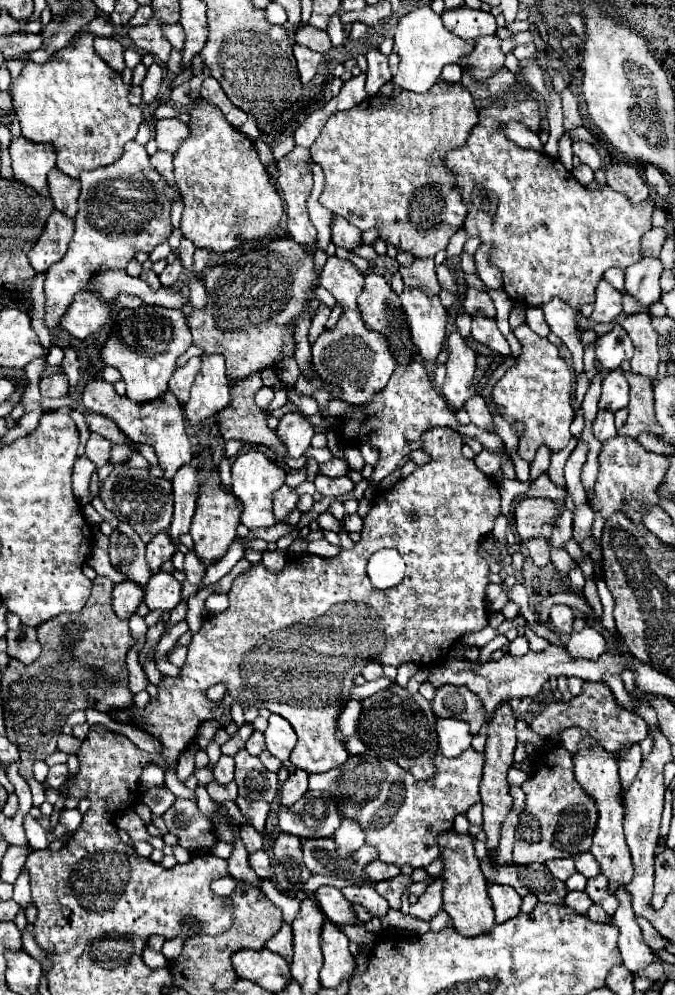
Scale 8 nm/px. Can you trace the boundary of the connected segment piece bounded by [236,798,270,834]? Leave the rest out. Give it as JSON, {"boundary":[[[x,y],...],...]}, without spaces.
{"boundary":[[[238,798],[236,804],[238,804],[240,812],[244,814],[244,818],[250,822],[250,826],[254,826],[260,834],[264,834],[264,826],[266,826],[266,818],[268,818],[268,812],[270,812],[270,804],[262,802],[262,800],[250,802],[250,800],[244,800],[244,798]]]}

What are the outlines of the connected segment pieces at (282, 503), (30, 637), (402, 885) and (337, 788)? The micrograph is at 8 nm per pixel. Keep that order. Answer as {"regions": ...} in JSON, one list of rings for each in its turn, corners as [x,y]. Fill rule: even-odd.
{"regions":[[[[288,486],[278,488],[274,492],[274,502],[272,502],[274,518],[278,518],[278,522],[280,522],[286,514],[290,514],[296,508],[296,500],[298,500],[298,496]]],[[[20,626],[18,630],[8,630],[6,640],[8,640],[6,654],[10,658],[16,658],[24,664],[32,664],[40,656],[40,642],[36,636],[36,628],[32,626]]],[[[398,874],[396,878],[392,880],[384,880],[384,882],[376,882],[376,892],[387,900],[390,904],[390,908],[394,910],[401,909],[402,894],[410,888],[412,884],[412,878],[406,876],[406,874]]],[[[472,748],[464,750],[458,758],[446,758],[442,754],[434,756],[436,772],[428,780],[416,780],[410,776],[410,770],[402,770],[396,762],[386,758],[376,758],[370,754],[356,754],[348,756],[344,764],[334,770],[322,774],[310,774],[310,788],[328,790],[330,798],[338,802],[338,810],[342,818],[354,818],[366,834],[366,844],[378,850],[378,858],[386,864],[404,866],[410,864],[412,868],[424,868],[432,860],[442,856],[442,848],[438,844],[440,834],[450,832],[454,828],[454,818],[458,814],[466,814],[470,806],[480,802],[480,780],[484,768],[484,754],[476,754]]]]}

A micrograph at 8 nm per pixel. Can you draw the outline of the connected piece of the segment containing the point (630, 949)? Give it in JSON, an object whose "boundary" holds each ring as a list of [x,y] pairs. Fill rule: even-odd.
{"boundary":[[[620,886],[614,894],[616,894],[620,906],[618,906],[616,914],[612,916],[612,920],[620,928],[618,946],[620,946],[622,962],[630,972],[638,972],[644,966],[648,966],[650,962],[654,962],[656,956],[652,954],[648,944],[644,942],[642,930],[636,922],[636,914],[630,906],[630,892],[626,892],[626,886]]]}

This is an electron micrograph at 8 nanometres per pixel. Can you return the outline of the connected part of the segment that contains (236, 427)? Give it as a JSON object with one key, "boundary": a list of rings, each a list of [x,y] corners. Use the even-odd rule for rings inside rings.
{"boundary":[[[260,372],[250,374],[250,378],[238,378],[238,382],[234,382],[234,386],[230,388],[230,404],[226,406],[226,410],[220,410],[216,414],[218,428],[220,428],[220,432],[224,436],[224,440],[236,438],[236,440],[244,440],[244,442],[250,442],[250,444],[264,444],[268,448],[274,448],[278,456],[284,456],[284,446],[278,442],[274,432],[266,426],[264,410],[254,404],[254,394],[258,392],[260,386],[262,386]]]}

